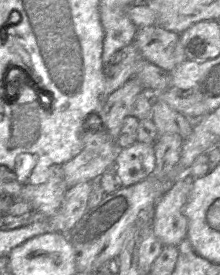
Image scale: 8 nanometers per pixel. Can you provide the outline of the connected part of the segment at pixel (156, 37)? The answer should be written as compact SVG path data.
M158 25L138 28L133 42L145 61L167 72L187 60L180 34Z

